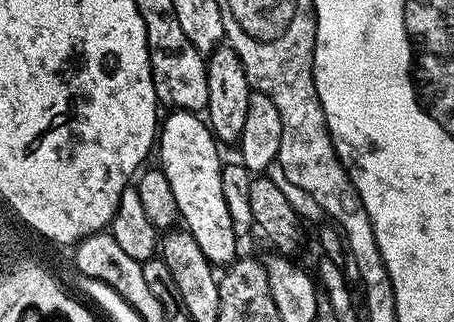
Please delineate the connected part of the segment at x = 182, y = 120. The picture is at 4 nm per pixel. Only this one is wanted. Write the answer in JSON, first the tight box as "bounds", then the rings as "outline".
{"bounds":[156,110,240,268],"outline":[[[176,110],[167,115],[167,118],[165,115],[161,119],[160,133],[156,138],[157,149],[162,149],[160,169],[168,176],[168,184],[172,184],[172,196],[176,196],[185,229],[196,236],[196,244],[200,244],[211,264],[225,268],[239,257],[240,235],[232,228],[228,204],[224,204],[224,188],[220,188],[220,172],[224,162],[218,159],[219,143],[209,125],[197,113]]]}

